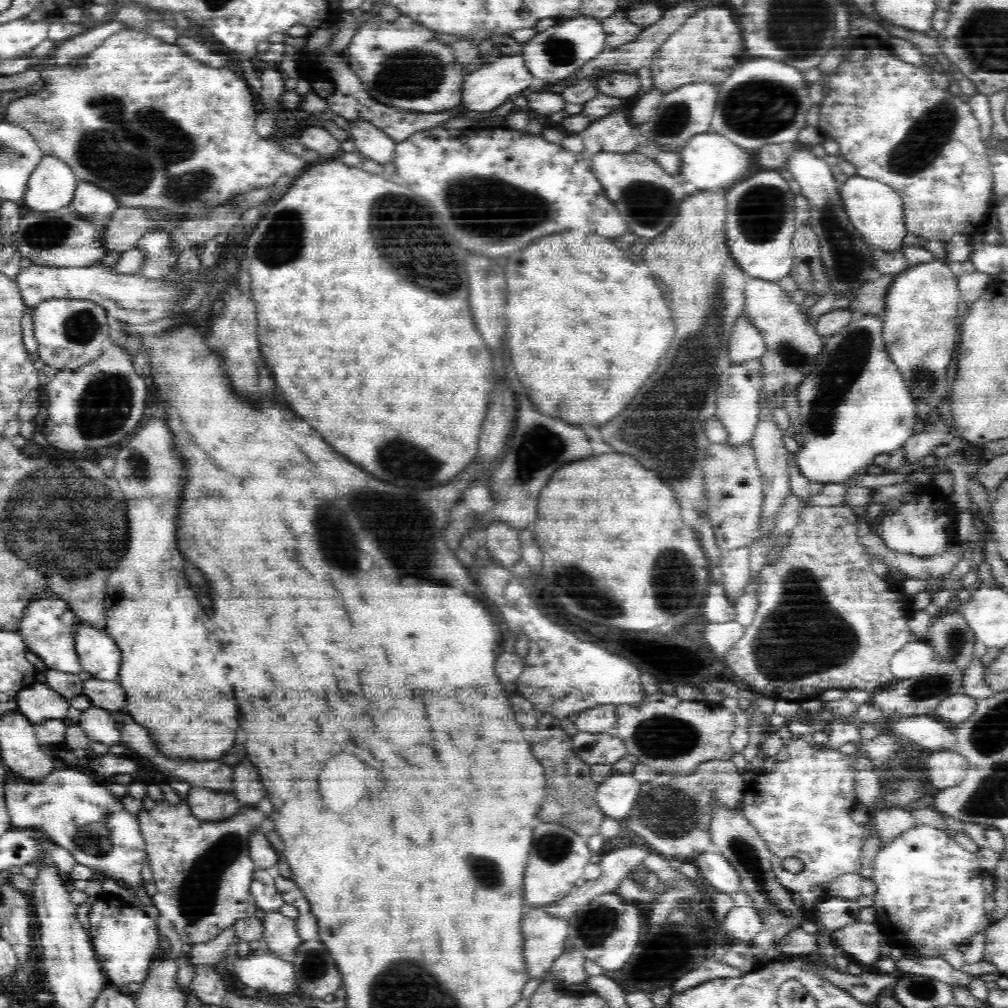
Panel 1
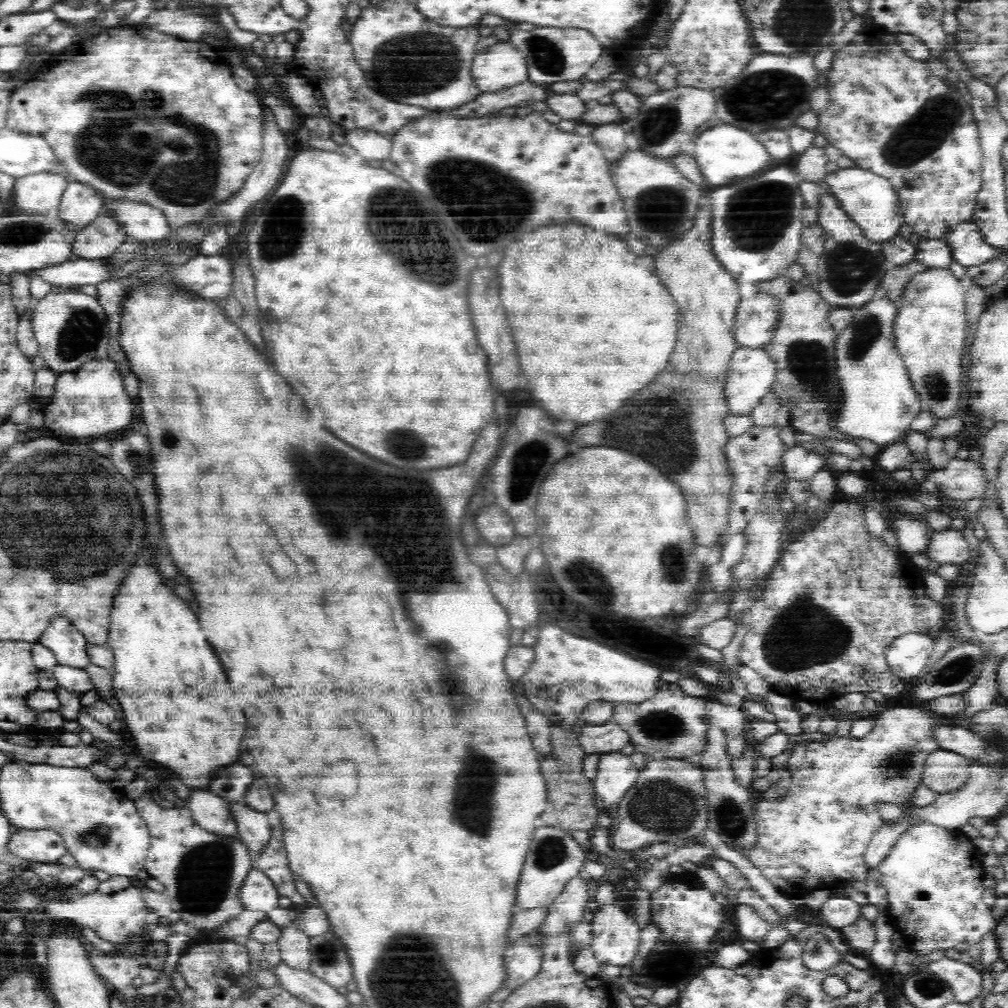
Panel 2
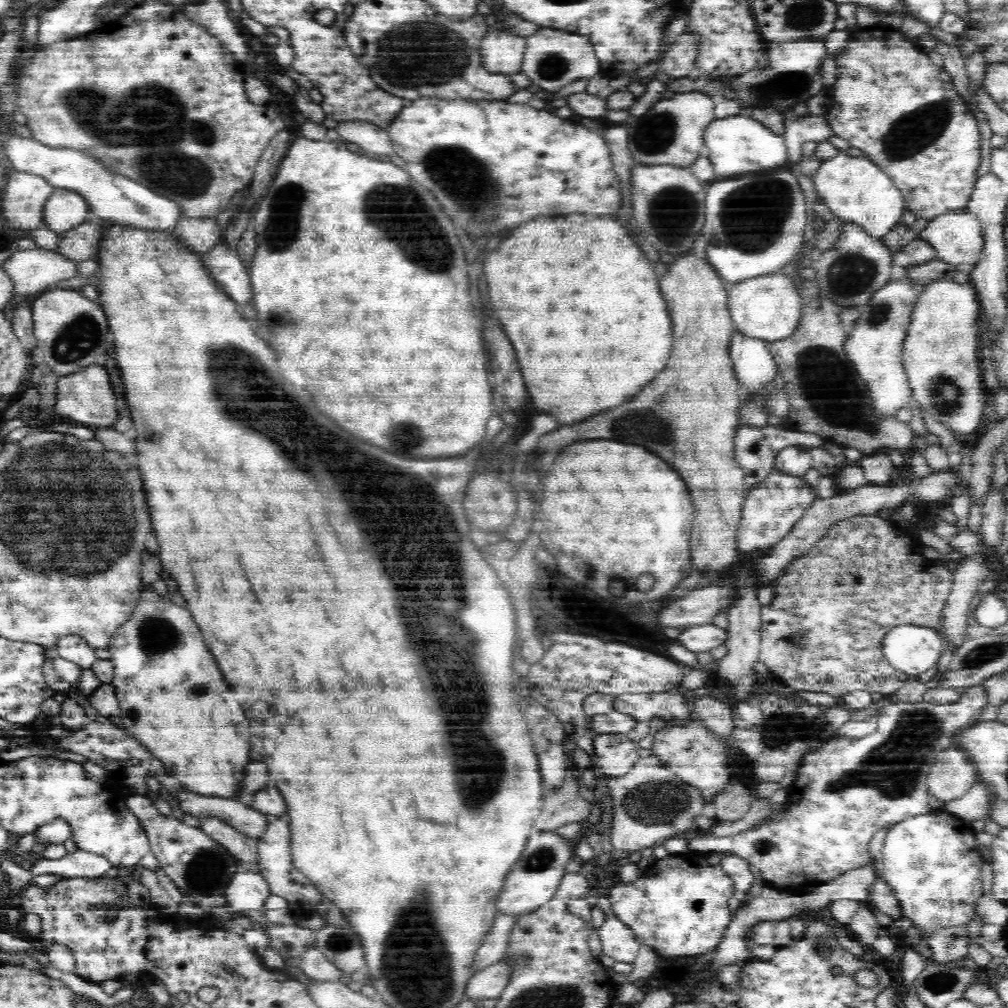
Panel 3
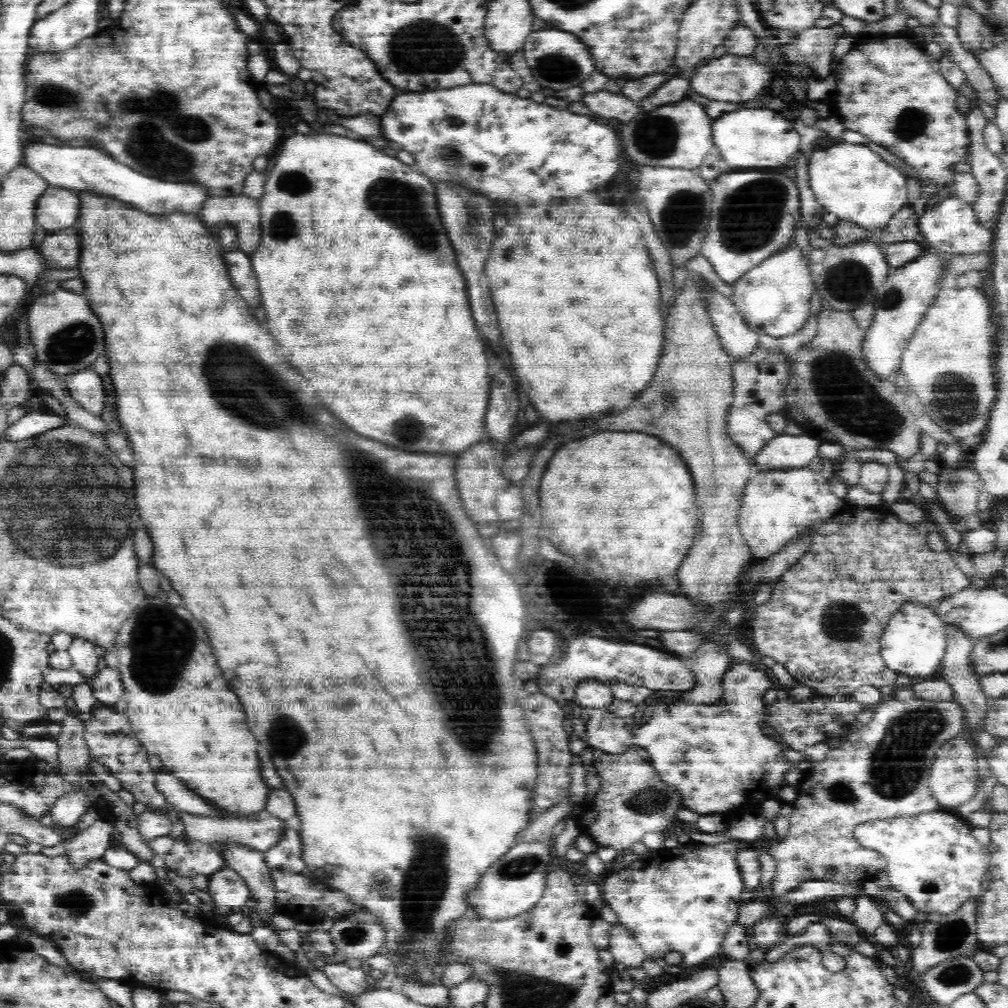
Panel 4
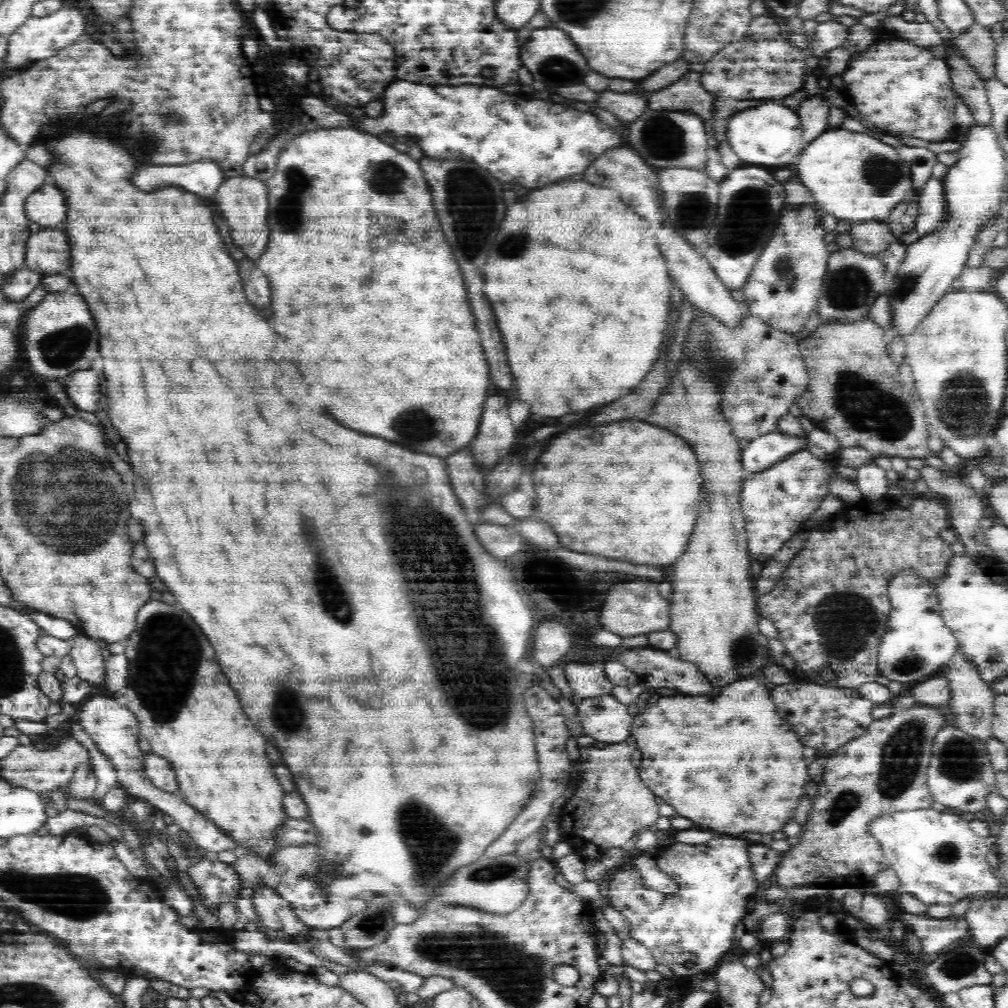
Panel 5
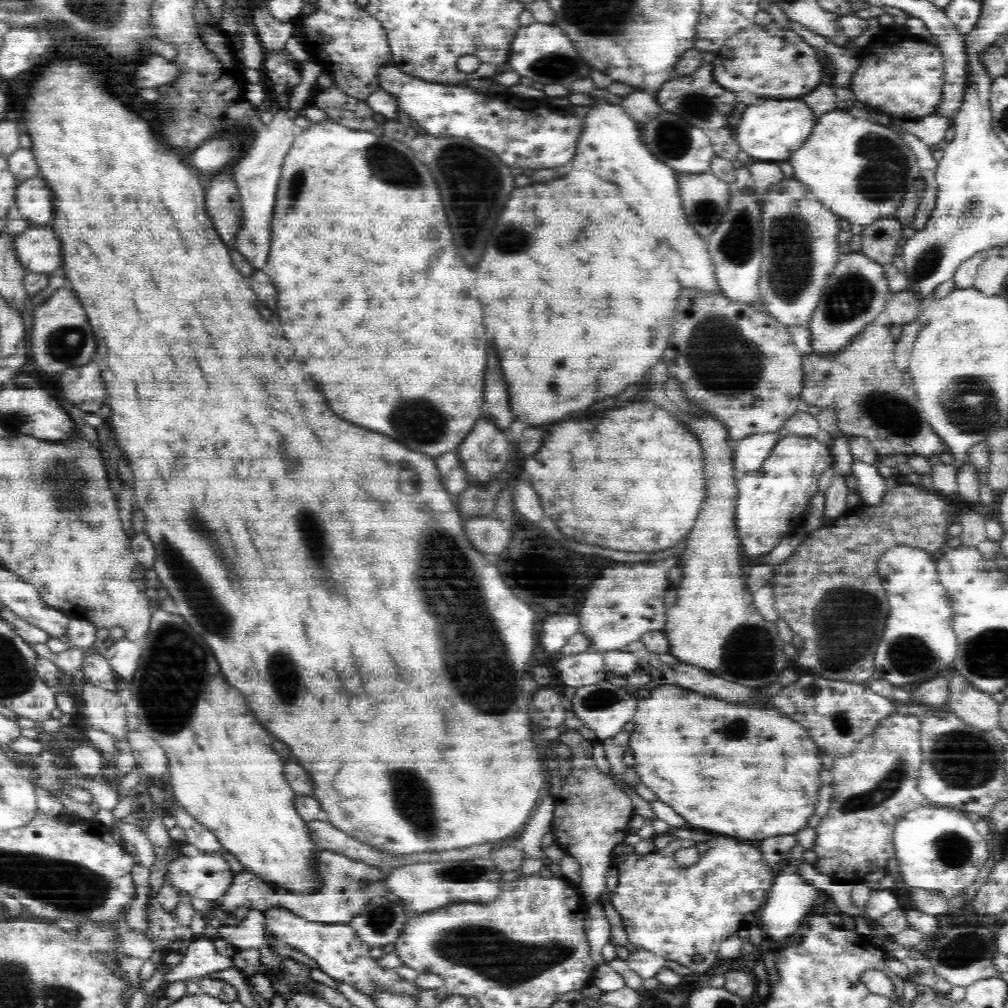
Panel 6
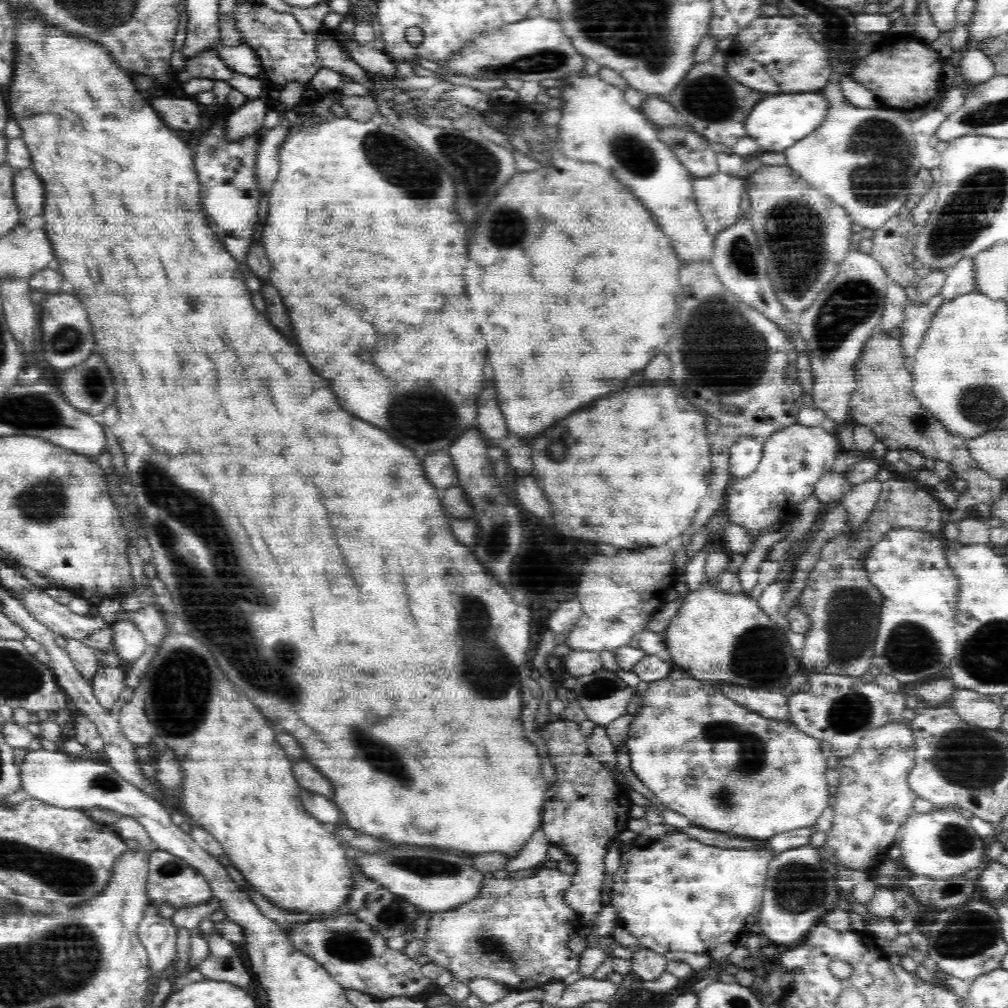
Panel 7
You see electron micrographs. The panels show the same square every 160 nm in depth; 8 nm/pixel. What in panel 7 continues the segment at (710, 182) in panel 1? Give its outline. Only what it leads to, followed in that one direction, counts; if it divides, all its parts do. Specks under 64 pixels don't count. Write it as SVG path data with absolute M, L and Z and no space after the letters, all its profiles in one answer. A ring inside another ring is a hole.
M822 91L800 92L798 94L774 94L762 98L754 105L745 122L748 138L753 138L758 148L765 152L781 152L790 148L794 142L806 138L825 121L829 101Z

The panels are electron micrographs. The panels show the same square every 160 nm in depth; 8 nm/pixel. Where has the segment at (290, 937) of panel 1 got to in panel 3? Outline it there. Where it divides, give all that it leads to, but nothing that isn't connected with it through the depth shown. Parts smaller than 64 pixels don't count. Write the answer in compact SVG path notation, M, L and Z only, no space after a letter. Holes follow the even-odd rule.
M308 947L301 953L301 970L311 979L324 982L342 981L344 984L352 982L351 974L341 972L339 968L335 968L331 962L325 959L321 950L314 947Z

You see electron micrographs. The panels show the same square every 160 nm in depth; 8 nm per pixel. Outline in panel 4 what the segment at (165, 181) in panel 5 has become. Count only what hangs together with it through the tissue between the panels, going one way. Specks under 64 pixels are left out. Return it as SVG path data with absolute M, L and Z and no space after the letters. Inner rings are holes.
M32 143L26 146L25 151L24 164L47 180L50 185L73 192L98 190L98 194L110 194L110 198L122 198L122 202L130 206L138 206L138 210L150 210L150 214L172 214L174 210L186 214L190 214L191 211L198 212L202 208L202 203L208 198L209 191L201 184L191 182L174 184L174 182L148 178L90 146Z

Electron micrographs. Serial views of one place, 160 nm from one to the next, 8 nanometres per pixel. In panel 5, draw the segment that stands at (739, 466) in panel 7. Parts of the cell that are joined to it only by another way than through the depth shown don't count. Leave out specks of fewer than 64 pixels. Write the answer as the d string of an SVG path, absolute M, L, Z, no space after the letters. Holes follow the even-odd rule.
M775 430L742 444L743 470L747 475L766 470L774 466L774 463L780 462L784 456L809 446L810 442L806 436L796 437Z

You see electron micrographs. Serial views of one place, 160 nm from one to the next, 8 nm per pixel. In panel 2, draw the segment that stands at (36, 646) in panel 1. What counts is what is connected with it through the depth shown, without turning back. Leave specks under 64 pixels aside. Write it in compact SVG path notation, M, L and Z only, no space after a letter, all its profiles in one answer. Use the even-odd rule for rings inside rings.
M66 617L58 618L54 626L47 626L46 634L41 634L42 645L49 648L56 655L58 664L85 668L90 664L87 638L70 621L66 622Z

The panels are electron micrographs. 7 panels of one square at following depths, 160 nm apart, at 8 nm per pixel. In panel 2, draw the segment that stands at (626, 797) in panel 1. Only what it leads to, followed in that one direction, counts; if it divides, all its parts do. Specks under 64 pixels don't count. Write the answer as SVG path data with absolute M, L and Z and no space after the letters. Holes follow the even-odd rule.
M620 751L600 754L598 775L592 782L595 794L607 806L616 806L626 796L626 792L635 786L641 770L635 768L630 755Z

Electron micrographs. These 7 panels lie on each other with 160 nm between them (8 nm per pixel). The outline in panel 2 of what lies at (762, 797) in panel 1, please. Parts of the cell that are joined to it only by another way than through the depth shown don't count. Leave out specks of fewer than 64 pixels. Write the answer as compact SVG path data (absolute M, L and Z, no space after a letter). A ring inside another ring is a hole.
M892 708L874 722L872 732L862 739L850 736L830 736L827 741L810 742L805 757L792 774L792 782L784 797L774 793L755 805L755 823L758 839L754 849L742 850L742 854L757 866L761 873L776 887L804 886L806 880L818 878L820 882L836 880L865 881L867 879L864 855L874 833L881 828L880 813L874 810L874 802L904 804L911 800L912 792L922 782L925 764L930 753L939 750L937 740L932 738L932 726L940 718L920 708Z

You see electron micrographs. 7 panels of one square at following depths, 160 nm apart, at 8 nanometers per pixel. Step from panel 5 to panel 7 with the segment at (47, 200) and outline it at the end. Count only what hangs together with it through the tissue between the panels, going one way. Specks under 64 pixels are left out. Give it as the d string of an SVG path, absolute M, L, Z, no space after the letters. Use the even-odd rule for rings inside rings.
M31 168L16 169L14 172L14 196L19 212L24 217L42 216L44 206L44 186Z

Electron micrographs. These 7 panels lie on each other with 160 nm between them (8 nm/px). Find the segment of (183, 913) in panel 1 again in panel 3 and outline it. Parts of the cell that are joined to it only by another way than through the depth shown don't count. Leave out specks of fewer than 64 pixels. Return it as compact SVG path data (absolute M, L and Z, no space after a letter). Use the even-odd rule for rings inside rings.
M133 793L124 800L126 807L139 818L145 828L160 870L174 881L184 898L202 910L227 906L224 890L230 884L230 878L242 869L230 852L199 827L186 825L183 820L160 814L153 796Z

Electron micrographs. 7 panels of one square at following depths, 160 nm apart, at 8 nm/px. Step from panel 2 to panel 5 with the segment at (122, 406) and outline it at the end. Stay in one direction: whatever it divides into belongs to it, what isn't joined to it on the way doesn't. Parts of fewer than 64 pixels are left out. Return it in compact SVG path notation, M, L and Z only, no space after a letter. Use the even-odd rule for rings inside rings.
M96 368L74 370L61 380L73 405L86 412L96 412L100 402L100 376Z

